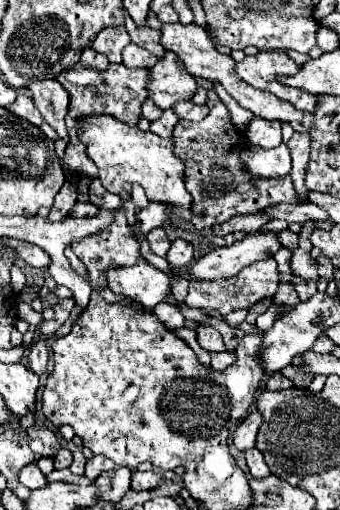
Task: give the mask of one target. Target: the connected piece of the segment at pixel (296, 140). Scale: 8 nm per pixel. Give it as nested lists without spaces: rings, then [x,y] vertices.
[[[293,133],[287,147],[289,147],[291,159],[293,159],[293,167],[291,167],[289,177],[293,179],[293,185],[305,203],[305,201],[309,201],[307,199],[307,187],[305,187],[305,169],[309,163],[309,135]]]

